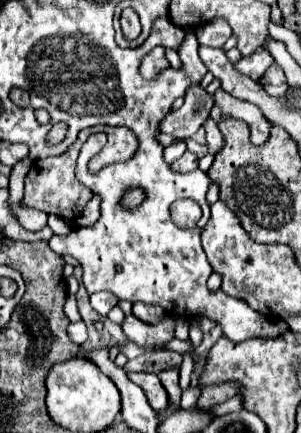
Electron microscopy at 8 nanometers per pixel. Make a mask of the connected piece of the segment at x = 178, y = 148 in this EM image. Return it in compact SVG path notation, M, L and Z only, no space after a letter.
M176 141L176 143L168 145L168 147L164 147L164 159L168 163L174 163L176 159L180 159L184 155L184 151L186 151L186 143L184 141Z

